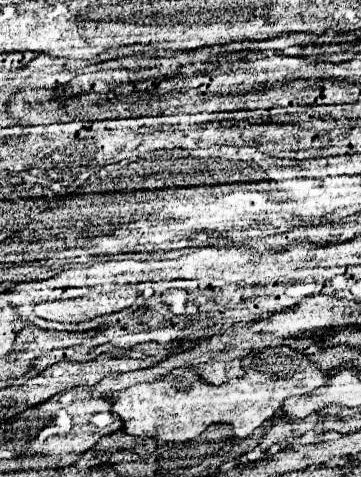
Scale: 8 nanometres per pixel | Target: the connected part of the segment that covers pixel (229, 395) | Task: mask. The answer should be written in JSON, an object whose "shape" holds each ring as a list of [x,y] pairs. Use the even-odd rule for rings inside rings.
{"shape":[[[290,347],[264,349],[256,357],[250,355],[248,359],[244,359],[242,365],[246,369],[246,375],[240,379],[234,379],[230,383],[224,383],[220,387],[208,385],[200,377],[196,377],[196,373],[192,373],[192,369],[180,367],[178,371],[174,371],[162,379],[156,379],[154,383],[140,383],[140,385],[132,385],[126,391],[114,393],[112,411],[118,413],[120,419],[124,421],[124,431],[134,437],[152,437],[152,439],[166,441],[166,443],[186,443],[186,441],[196,439],[202,431],[206,431],[214,423],[228,423],[234,427],[236,437],[246,439],[248,435],[252,435],[252,431],[256,427],[260,427],[266,419],[270,419],[278,413],[278,409],[286,397],[306,395],[326,383],[326,377],[322,375],[322,371],[316,365],[308,363],[308,355],[294,351]]]}

